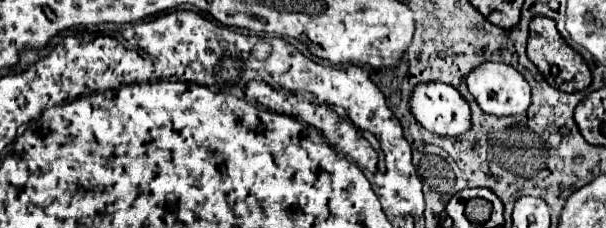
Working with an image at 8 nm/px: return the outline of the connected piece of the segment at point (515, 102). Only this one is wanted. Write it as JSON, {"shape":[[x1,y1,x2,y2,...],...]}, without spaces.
{"shape":[[485,62,485,64,477,66,469,74,467,86,469,86,469,92,473,94,473,98,477,100,477,104,481,106,481,110,487,112,487,114,521,116,529,110,529,102,531,102,529,82,515,68,511,68,503,62]]}

